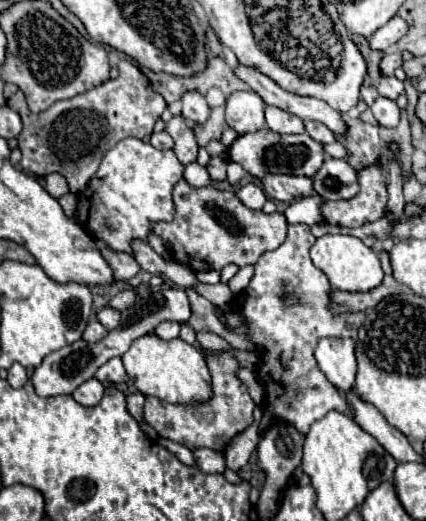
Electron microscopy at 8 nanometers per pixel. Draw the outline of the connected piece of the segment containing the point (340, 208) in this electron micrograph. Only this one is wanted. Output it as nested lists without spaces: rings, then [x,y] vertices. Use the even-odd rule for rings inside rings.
[[[383,163],[367,165],[357,171],[359,193],[347,201],[327,201],[321,209],[323,217],[331,225],[361,227],[377,221],[387,209],[387,169]]]

